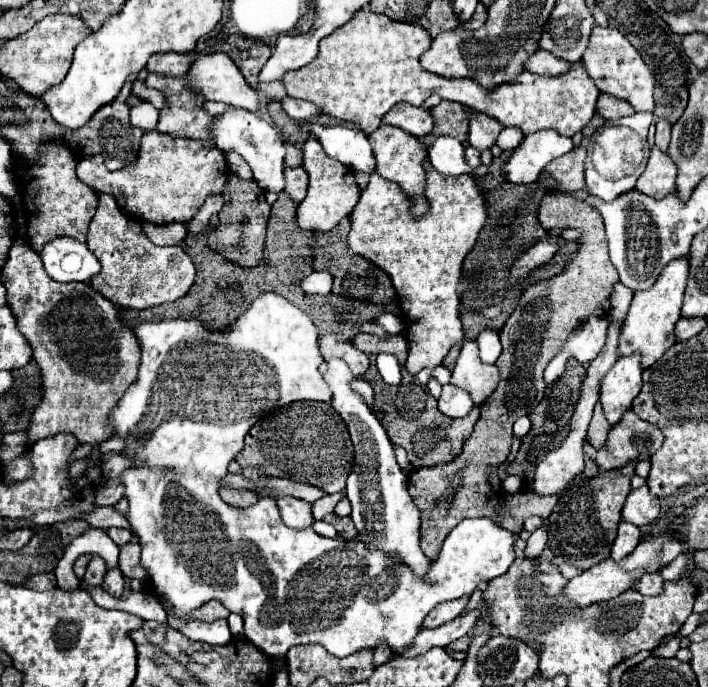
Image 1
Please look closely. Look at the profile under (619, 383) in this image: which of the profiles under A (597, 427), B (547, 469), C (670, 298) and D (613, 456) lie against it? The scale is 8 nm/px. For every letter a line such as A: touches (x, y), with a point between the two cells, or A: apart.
A: touches (604, 415)
B: touches (604, 378)
C: touches (638, 356)
D: touches (621, 418)

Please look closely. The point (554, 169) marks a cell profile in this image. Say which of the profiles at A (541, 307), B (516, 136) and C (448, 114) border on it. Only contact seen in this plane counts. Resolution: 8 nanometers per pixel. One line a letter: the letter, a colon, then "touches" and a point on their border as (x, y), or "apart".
A: touches (562, 191)
B: apart
C: apart

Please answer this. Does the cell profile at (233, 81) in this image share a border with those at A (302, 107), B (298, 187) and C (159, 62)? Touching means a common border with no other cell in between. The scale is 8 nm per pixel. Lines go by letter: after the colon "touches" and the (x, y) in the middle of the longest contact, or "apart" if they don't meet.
A: apart
B: apart
C: touches (193, 63)

